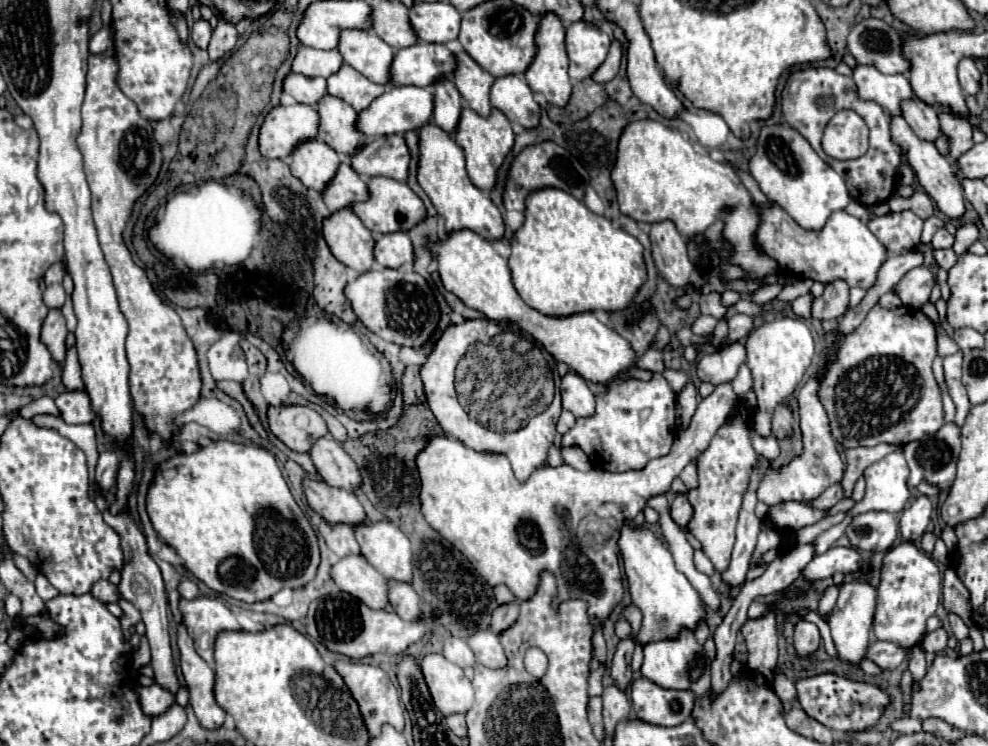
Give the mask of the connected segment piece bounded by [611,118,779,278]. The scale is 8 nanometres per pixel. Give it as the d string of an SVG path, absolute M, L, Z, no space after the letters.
M649 118L627 124L617 146L617 164L613 166L611 182L625 216L649 224L671 220L685 238L705 232L709 224L723 218L727 224L725 238L735 248L733 264L739 264L745 272L755 272L757 278L779 272L775 260L763 256L753 244L759 214L747 188L731 166L699 154L685 134Z

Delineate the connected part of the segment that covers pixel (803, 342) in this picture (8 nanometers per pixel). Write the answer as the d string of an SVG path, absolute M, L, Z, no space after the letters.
M777 318L773 322L765 322L755 328L745 342L747 348L747 364L753 374L753 390L757 394L757 412L753 416L753 428L759 436L771 436L771 420L779 402L783 402L797 384L801 382L805 370L809 368L815 348L809 328L797 318Z

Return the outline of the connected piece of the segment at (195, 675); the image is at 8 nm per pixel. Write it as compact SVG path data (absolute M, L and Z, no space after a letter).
M179 626L177 632L177 646L181 650L181 670L187 684L187 690L191 694L191 706L193 712L203 728L221 728L225 722L225 710L215 702L213 696L213 684L215 684L215 672L213 668L195 652L193 640L189 638L185 626Z

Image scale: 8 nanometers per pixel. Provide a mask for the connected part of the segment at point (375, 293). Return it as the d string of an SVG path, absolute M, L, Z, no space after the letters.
M371 268L345 286L345 296L363 326L387 342L419 348L429 340L439 322L439 308L427 280L411 268Z

